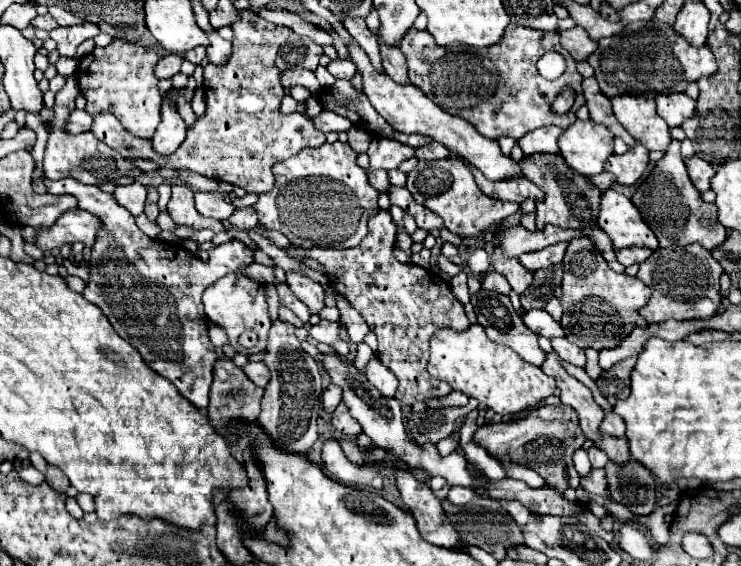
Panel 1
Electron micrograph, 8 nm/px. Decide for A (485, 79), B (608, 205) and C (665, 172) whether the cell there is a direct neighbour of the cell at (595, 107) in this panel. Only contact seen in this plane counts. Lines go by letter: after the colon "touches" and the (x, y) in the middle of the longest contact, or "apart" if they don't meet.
A: touches (581, 91)
B: apart
C: apart

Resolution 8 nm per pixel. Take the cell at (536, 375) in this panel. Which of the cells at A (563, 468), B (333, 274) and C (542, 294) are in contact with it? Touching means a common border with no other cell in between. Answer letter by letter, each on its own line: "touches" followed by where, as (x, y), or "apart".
A: touches (530, 408)
B: touches (429, 354)
C: apart

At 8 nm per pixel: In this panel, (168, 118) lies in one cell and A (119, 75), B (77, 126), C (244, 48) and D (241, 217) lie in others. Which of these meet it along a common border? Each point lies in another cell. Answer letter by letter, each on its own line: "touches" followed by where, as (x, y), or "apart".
A: touches (160, 117)
B: apart
C: touches (169, 153)
D: apart

